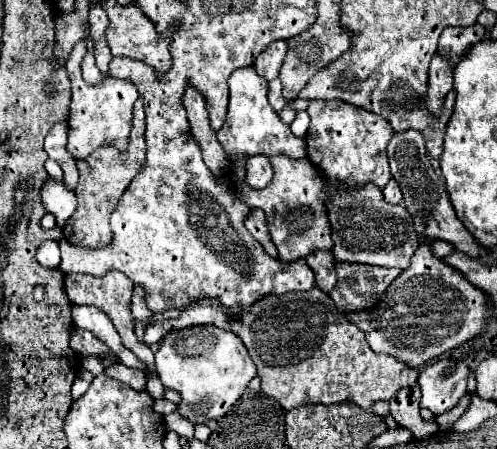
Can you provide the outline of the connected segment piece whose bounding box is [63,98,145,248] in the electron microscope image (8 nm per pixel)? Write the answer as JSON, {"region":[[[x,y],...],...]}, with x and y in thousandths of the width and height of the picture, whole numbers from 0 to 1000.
{"region":[[[280,218],[268,241],[268,272],[264,272],[264,303],[256,316],[256,334],[239,339],[239,330],[227,330],[219,321],[199,325],[191,339],[179,343],[179,352],[155,356],[159,379],[159,405],[151,419],[155,432],[155,468],[127,503],[131,535],[151,548],[207,548],[223,539],[223,512],[219,512],[219,481],[239,450],[239,437],[247,432],[247,419],[256,419],[260,401],[268,401],[272,383],[280,379],[280,365],[288,365],[292,347],[292,249],[288,249],[288,223]]]}

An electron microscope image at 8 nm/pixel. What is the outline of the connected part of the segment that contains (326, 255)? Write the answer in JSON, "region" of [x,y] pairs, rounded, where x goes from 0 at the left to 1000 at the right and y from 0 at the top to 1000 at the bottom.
{"region":[[[638,557],[618,570],[618,588],[634,606],[634,628],[650,650],[666,650],[678,637],[674,570],[666,557]]]}

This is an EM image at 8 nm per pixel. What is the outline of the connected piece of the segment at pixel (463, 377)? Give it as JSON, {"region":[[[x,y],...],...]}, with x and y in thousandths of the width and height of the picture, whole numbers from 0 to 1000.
{"region":[[[879,802],[859,811],[839,851],[847,864],[847,909],[863,909],[875,922],[903,918],[940,873],[940,837],[944,820],[932,806]]]}

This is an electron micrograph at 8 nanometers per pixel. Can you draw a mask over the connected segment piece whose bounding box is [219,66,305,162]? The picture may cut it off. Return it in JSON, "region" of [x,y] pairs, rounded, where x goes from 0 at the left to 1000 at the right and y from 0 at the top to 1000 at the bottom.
{"region":[[[481,151],[461,169],[461,245],[457,267],[441,290],[441,316],[457,339],[465,361],[477,361],[481,347],[509,347],[509,343],[577,343],[586,352],[606,352],[614,343],[614,316],[594,307],[586,290],[561,267],[557,249],[537,227],[537,183],[513,165],[513,156]]]}

